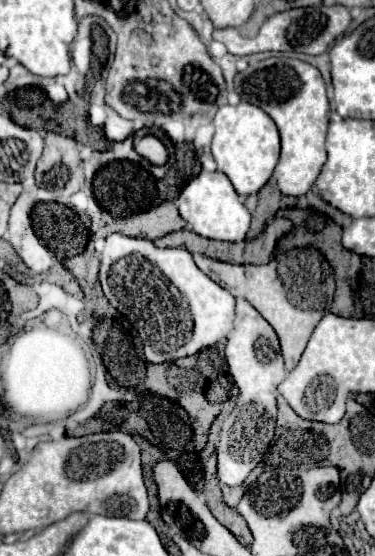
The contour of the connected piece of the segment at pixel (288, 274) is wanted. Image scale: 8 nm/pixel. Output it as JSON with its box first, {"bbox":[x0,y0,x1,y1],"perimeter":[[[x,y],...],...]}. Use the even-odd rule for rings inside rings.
{"bbox":[193,248,335,370],"perimeter":[[[295,248],[275,256],[275,260],[269,264],[225,264],[221,260],[209,260],[209,256],[201,254],[193,254],[193,260],[211,280],[215,280],[219,286],[225,286],[235,298],[245,298],[261,312],[261,316],[279,336],[287,370],[295,368],[311,332],[329,312],[333,302],[335,278],[325,256],[317,248]],[[277,262],[281,264],[281,276]]]}

